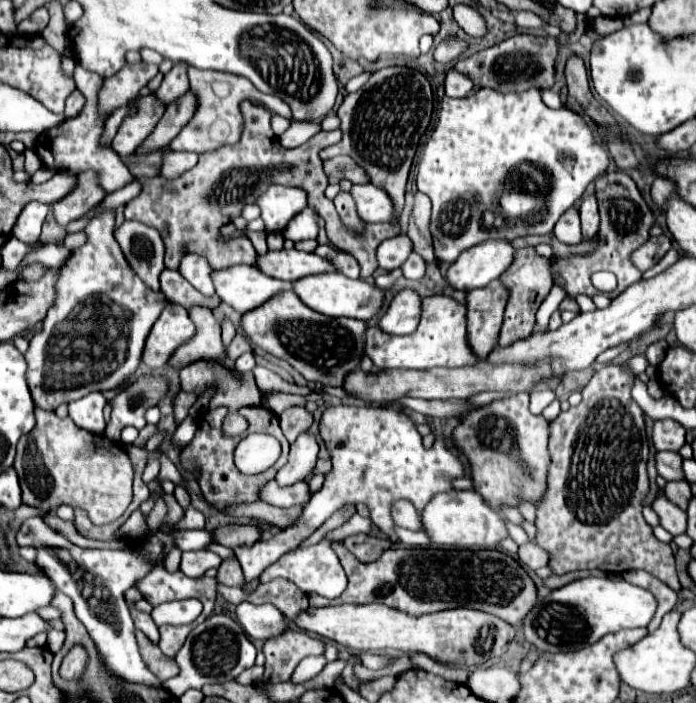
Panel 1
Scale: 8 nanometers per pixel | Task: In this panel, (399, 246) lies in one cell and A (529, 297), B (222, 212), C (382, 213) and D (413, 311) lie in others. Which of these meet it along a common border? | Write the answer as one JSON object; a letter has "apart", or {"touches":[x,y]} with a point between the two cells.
{"A":"apart","B":{"touches":[379,245]},"C":"apart","D":"apart"}

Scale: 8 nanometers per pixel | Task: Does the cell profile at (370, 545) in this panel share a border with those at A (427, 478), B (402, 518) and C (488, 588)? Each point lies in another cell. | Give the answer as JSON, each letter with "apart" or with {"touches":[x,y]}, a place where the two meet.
{"A":{"touches":[387,538]},"B":"apart","C":{"touches":[360,560]}}

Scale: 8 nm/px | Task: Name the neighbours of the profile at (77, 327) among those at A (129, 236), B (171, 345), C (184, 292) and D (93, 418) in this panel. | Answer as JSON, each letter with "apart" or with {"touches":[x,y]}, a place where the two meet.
{"A":{"touches":[130,268]},"B":{"touches":[150,330]},"C":{"touches":[164,297]},"D":{"touches":[85,395]}}

